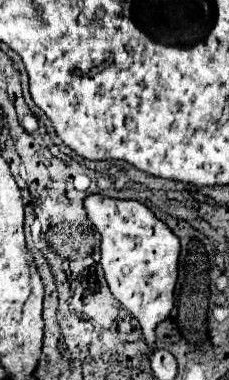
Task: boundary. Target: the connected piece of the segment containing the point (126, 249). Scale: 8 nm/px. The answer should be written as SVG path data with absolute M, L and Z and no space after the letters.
M92 193L84 199L84 209L86 209L88 221L102 235L102 269L104 269L108 287L112 295L140 321L144 341L150 349L154 349L154 327L160 321L164 321L170 309L174 307L174 285L178 277L178 255L180 255L178 237L146 205L134 199L112 199L100 193Z

